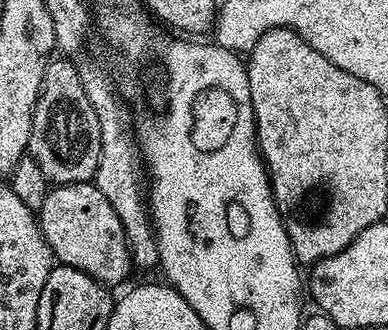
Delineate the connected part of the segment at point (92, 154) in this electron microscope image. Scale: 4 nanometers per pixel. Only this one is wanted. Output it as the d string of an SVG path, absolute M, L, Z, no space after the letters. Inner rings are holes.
M64 56L53 57L46 68L34 108L28 154L36 161L38 168L46 172L49 183L61 186L93 181L101 148L98 116L86 96L86 88L82 88L79 65Z

